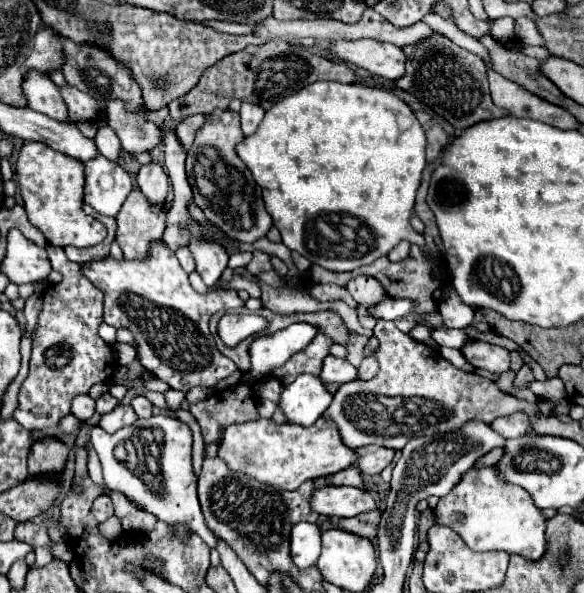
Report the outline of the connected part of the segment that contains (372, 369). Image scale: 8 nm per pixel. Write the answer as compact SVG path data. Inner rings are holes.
M373 350L371 354L367 354L363 358L363 362L359 366L359 378L361 380L369 380L369 378L377 376L377 372L379 372L379 360L377 360L375 354L377 354L377 350Z

